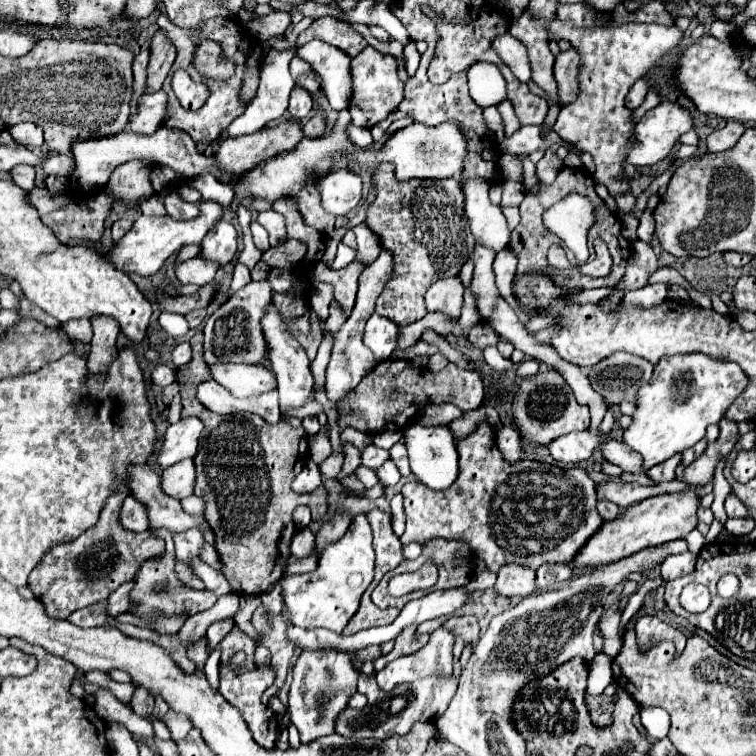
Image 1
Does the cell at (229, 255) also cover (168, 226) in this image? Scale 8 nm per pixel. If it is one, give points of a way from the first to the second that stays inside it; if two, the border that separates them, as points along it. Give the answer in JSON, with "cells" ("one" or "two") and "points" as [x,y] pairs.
{"cells":"two","points":[[201,245],[203,243],[204,237],[207,237],[207,234],[211,232],[212,227],[216,223],[218,223],[218,221],[224,219]]}

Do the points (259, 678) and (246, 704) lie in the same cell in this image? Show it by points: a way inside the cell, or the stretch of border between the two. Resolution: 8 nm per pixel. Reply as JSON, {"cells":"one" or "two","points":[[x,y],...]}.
{"cells":"one","points":[[251,691]]}

